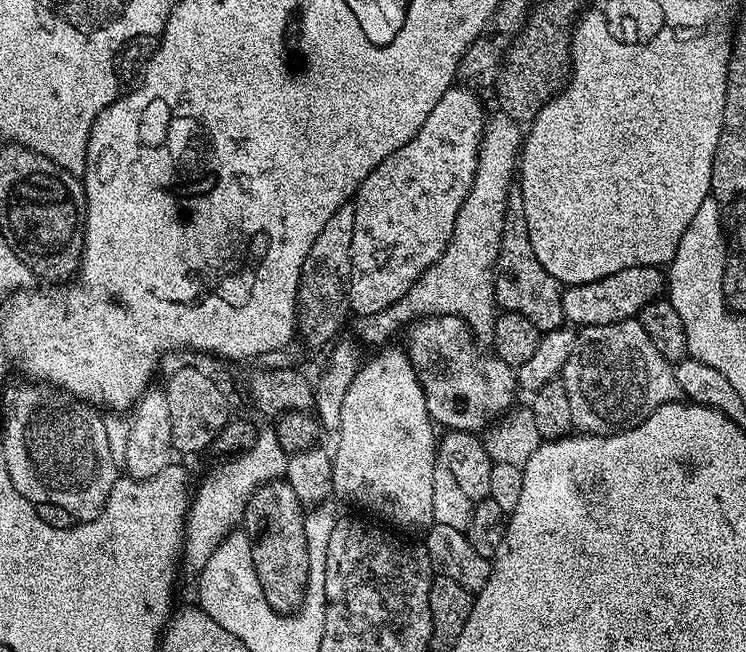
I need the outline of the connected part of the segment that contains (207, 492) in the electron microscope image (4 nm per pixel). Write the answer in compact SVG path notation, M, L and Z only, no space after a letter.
M261 427L254 438L254 446L242 454L224 458L200 485L195 485L192 503L184 521L184 546L182 560L199 574L210 562L210 554L228 535L241 527L244 511L254 494L266 482L285 479L284 471L288 465L289 453L282 450L275 431L271 427Z

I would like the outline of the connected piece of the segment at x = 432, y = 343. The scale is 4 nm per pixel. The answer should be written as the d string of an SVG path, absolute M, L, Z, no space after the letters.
M422 316L413 319L404 334L402 344L426 394L426 410L433 425L480 434L513 407L512 399L518 395L515 371L494 354L480 356L478 337L465 320L457 316Z

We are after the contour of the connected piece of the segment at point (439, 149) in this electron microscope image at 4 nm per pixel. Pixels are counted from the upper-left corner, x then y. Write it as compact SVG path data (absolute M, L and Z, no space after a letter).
M453 86L434 102L422 130L362 182L354 197L354 242L348 302L357 317L378 314L410 290L446 250L478 166L486 115L475 91Z

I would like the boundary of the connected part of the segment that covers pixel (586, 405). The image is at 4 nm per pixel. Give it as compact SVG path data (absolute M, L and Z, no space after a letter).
M639 319L580 328L562 373L566 398L570 402L573 429L589 436L612 436L615 432L624 432L627 428L638 426L651 412L658 410L658 406L681 399L682 393L673 369L670 361L658 354L654 342L650 342L650 334L646 334Z

